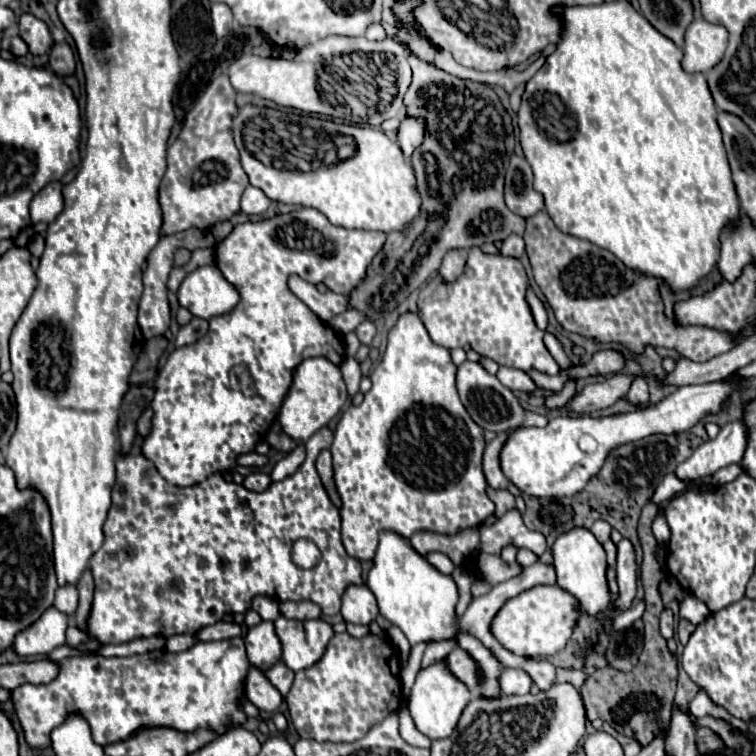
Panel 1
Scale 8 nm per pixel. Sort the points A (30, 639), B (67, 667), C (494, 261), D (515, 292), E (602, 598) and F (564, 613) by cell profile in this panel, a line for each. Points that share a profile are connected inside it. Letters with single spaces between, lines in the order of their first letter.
A
B
C D
E
F

